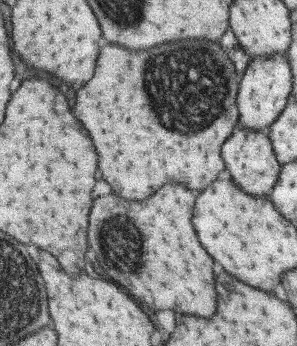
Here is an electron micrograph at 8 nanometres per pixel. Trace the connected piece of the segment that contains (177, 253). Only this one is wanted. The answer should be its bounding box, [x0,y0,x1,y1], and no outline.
[89,183,217,319]

